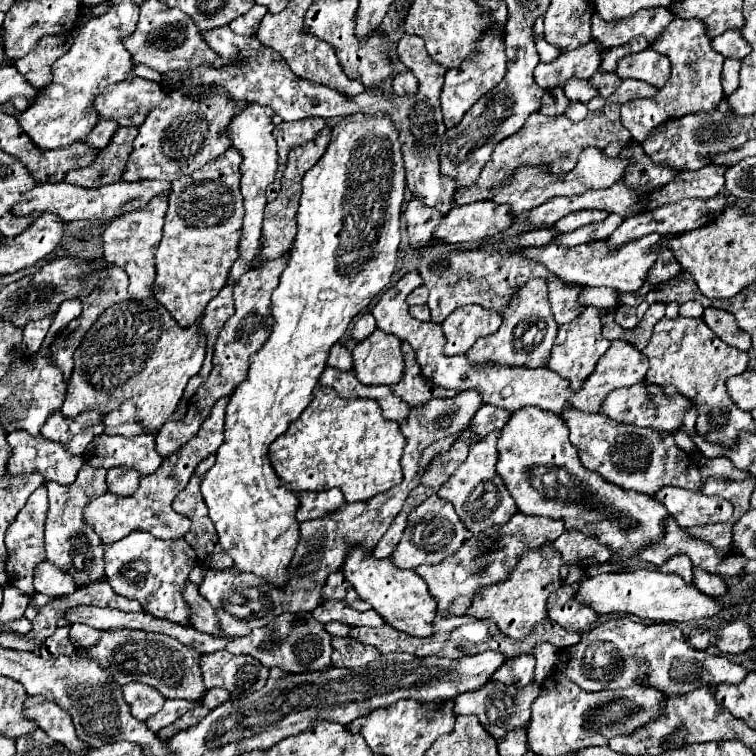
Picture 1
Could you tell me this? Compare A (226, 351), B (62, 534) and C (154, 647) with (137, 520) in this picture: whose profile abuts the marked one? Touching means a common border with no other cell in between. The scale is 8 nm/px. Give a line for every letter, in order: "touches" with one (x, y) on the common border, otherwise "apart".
A: touches (199, 428)
B: touches (89, 523)
C: apart

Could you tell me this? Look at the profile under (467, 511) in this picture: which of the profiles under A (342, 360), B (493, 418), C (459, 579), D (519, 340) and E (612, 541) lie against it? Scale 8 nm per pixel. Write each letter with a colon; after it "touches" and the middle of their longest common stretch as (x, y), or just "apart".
A: apart
B: touches (485, 437)
C: touches (495, 525)
D: apart
E: touches (501, 477)

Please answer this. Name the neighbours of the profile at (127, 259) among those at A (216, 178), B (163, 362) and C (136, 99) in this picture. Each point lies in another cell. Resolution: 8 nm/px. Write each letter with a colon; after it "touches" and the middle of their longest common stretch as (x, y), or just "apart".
A: touches (159, 243)
B: touches (140, 298)
C: apart

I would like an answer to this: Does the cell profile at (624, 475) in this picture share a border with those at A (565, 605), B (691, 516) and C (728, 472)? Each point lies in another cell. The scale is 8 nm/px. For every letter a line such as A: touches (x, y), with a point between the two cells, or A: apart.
A: apart
B: touches (677, 487)
C: touches (699, 473)

